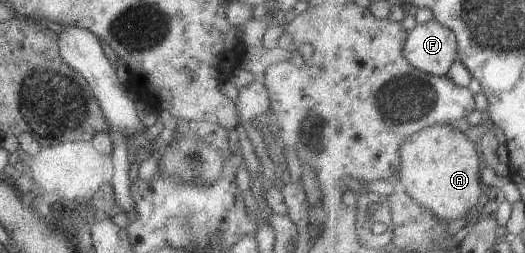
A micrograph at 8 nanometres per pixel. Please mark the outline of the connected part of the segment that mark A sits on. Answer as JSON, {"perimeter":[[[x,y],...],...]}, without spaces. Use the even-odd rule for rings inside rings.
{"perimeter":[[[435,124],[406,137],[406,140],[401,142],[401,173],[398,178],[400,189],[406,191],[422,208],[431,210],[447,223],[460,217],[468,217],[468,223],[472,223],[480,215],[476,214],[472,207],[479,203],[484,193],[481,184],[482,159],[479,159],[477,148],[475,140],[470,140],[466,132],[459,131],[450,124]]]}

